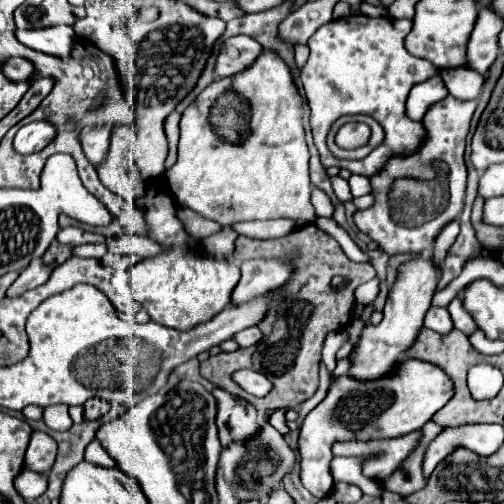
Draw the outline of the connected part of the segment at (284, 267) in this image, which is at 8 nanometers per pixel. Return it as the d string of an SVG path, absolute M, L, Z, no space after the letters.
M248 260L242 262L242 278L232 292L230 304L244 304L254 300L268 290L282 286L292 274L292 266L288 262L280 264L278 260Z

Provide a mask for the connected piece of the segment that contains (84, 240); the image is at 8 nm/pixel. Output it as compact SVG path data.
M62 228L58 232L56 240L60 244L78 246L78 244L98 244L98 242L102 242L102 236L100 234L92 234L92 232L84 232L80 228Z

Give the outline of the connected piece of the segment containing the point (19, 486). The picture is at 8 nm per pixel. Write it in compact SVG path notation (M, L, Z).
M22 470L20 476L16 476L14 480L14 488L22 494L26 502L32 502L42 492L46 492L46 486L48 486L46 474L36 474L32 470Z

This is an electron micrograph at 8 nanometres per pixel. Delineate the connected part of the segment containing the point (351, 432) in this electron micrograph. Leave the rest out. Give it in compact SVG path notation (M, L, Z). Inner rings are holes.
M400 360L396 372L384 380L352 380L352 376L332 378L326 398L304 418L298 452L300 480L316 498L326 498L334 486L330 474L332 444L340 440L384 440L420 430L452 398L452 382L434 364Z

